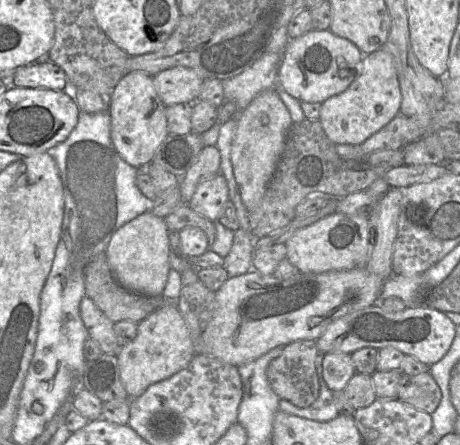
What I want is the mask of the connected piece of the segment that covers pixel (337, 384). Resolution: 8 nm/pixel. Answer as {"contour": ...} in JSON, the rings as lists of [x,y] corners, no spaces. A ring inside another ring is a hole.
{"contour":[[[342,352],[324,354],[322,375],[326,385],[332,392],[343,391],[355,373],[351,354]]]}

